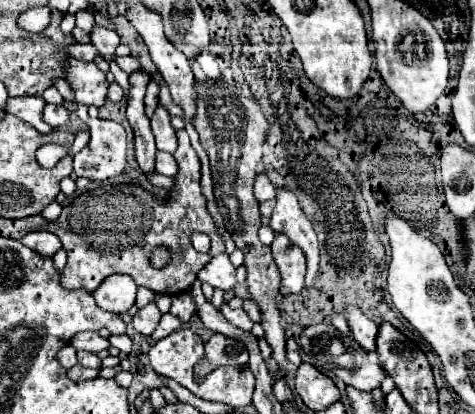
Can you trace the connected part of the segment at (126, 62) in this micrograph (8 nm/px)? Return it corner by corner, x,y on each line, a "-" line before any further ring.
118,56
118,58
116,58
116,64
118,64
126,74
140,70
140,64
138,64
138,60
136,60
134,56

